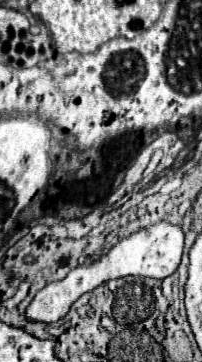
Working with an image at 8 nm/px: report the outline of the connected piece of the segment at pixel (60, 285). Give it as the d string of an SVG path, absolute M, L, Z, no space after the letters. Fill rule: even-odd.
M162 221L162 223L156 223L156 225L152 225L148 229L142 229L142 231L134 233L134 235L122 239L114 249L110 249L110 253L106 253L96 263L80 265L80 267L72 269L66 275L66 279L47 284L42 291L36 293L36 297L28 305L26 317L32 319L32 321L54 323L54 321L62 319L70 311L70 305L80 295L92 291L94 287L98 287L104 281L110 281L110 279L118 279L118 277L126 277L126 275L164 279L164 277L172 275L178 269L180 257L182 257L182 247L184 247L184 233L176 225L170 225L170 223Z

